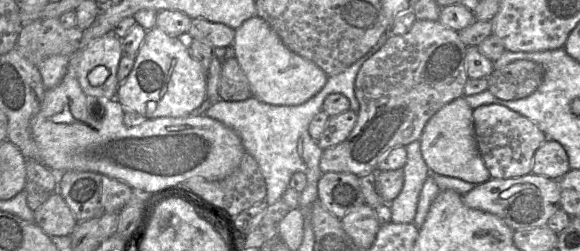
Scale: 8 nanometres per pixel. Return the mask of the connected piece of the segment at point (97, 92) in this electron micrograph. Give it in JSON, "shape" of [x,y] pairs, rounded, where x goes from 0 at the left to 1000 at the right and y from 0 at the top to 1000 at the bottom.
{"shape":[[[183,135],[136,211],[133,315],[150,382],[200,394],[202,283],[212,227],[210,167],[197,135]]]}

